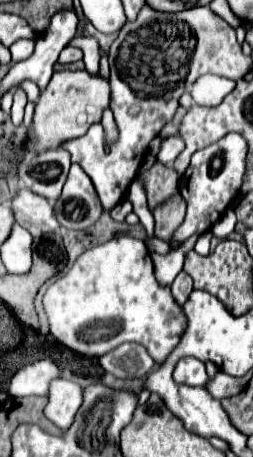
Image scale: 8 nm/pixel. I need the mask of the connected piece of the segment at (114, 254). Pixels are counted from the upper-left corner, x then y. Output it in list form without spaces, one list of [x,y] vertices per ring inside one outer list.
[[[127,235],[85,251],[75,265],[47,289],[43,305],[51,335],[71,351],[87,357],[107,355],[123,343],[139,343],[153,361],[161,365],[179,345],[183,331],[187,331],[185,311],[175,301],[171,287],[163,287],[155,279],[147,245]]]

